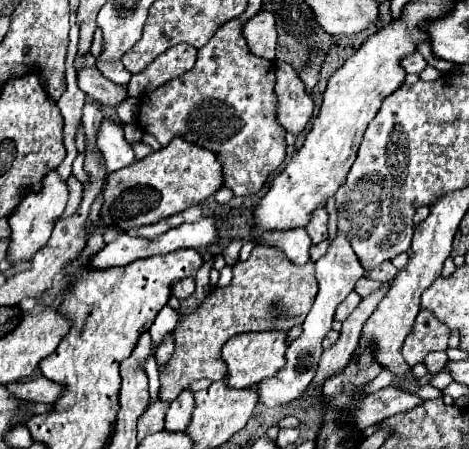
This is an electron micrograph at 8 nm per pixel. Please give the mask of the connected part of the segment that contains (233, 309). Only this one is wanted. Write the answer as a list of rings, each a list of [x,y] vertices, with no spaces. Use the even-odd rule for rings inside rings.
[[[265,245],[253,247],[251,257],[247,261],[239,261],[233,267],[233,281],[227,287],[215,287],[193,313],[181,315],[173,331],[175,335],[173,357],[159,371],[161,373],[159,399],[171,403],[165,415],[165,429],[185,431],[187,425],[191,423],[191,415],[195,409],[195,393],[187,387],[193,381],[199,379],[221,381],[223,377],[227,377],[227,363],[221,359],[221,347],[231,337],[247,331],[273,331],[273,329],[289,331],[293,325],[305,321],[317,291],[319,285],[313,263],[297,267],[287,259],[283,251],[275,247]]]

